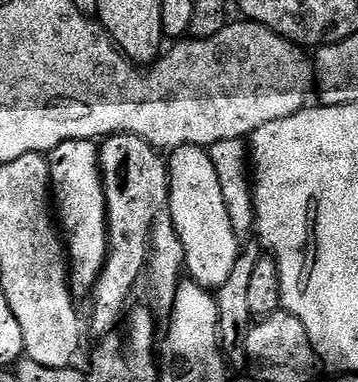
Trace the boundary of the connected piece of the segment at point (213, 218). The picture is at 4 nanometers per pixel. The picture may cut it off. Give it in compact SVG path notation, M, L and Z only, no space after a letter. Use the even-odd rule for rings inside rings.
M181 145L169 150L170 171L170 214L184 247L185 272L189 280L216 291L228 283L232 267L240 252L240 239L232 231L232 221L228 219L228 206L220 191L220 179L216 167L212 167L209 152L201 145Z

